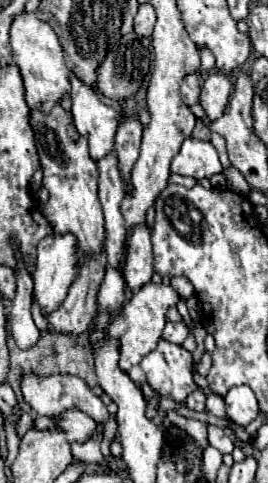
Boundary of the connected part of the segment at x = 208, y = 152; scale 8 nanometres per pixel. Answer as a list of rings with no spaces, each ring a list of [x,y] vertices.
[[[186,138],[180,152],[174,156],[170,170],[174,174],[202,180],[202,178],[214,176],[216,172],[222,172],[222,164],[218,160],[216,148],[210,142]]]

